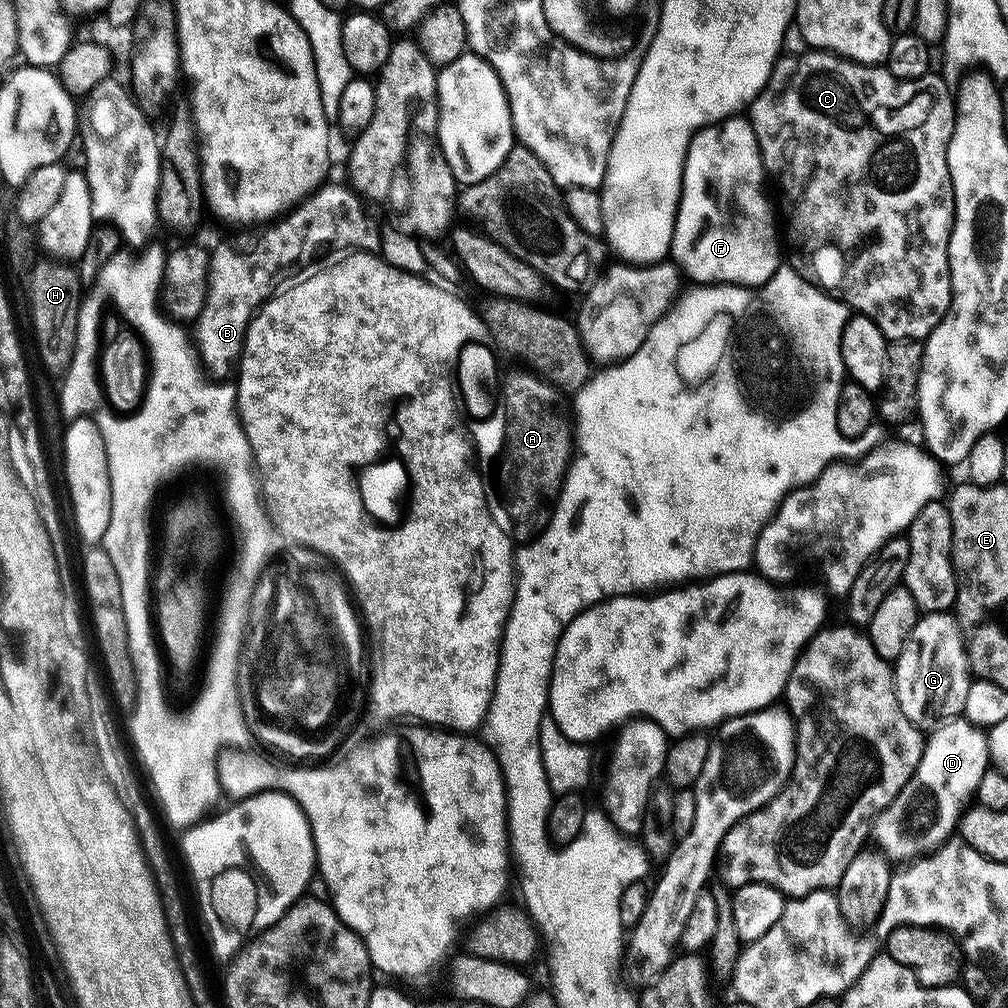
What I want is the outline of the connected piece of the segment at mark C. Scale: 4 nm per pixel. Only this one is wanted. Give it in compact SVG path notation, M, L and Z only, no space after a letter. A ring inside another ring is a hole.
M809 50L797 56L784 54L777 59L766 86L752 100L750 119L767 175L771 179L773 176L780 184L804 184L800 225L788 232L793 254L808 259L798 264L801 274L835 300L847 304L853 313L869 316L887 340L927 340L934 326L938 326L941 318L948 313L952 301L948 243L952 237L952 223L956 221L956 203L948 165L948 147L956 125L956 101L947 79L939 74L929 74L913 80L899 80L888 72L887 67L859 64L856 60L823 50Z

